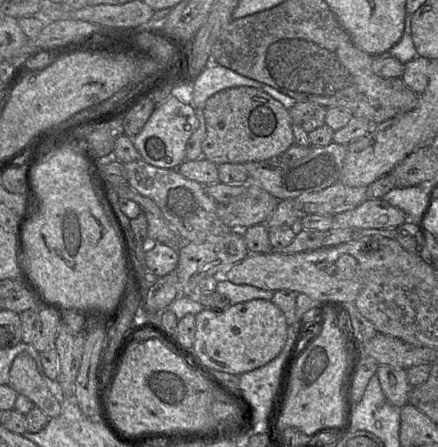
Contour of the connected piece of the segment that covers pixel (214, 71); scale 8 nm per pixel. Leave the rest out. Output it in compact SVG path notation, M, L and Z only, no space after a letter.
M210 64L195 77L193 88L193 108L203 109L209 97L215 93L234 87L262 88L263 83L242 76L218 64Z

